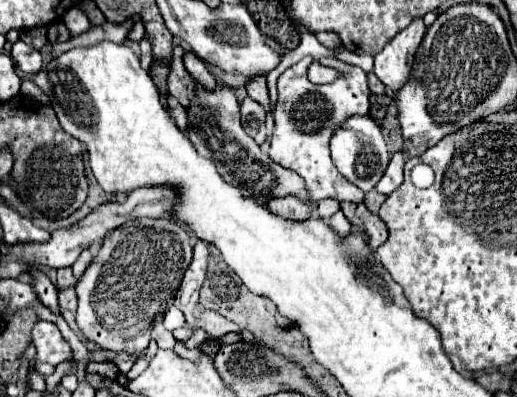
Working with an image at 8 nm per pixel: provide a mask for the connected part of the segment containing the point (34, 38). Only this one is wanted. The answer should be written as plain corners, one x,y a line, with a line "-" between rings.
29,29
20,31
20,39
33,49
41,49
47,43
47,29

